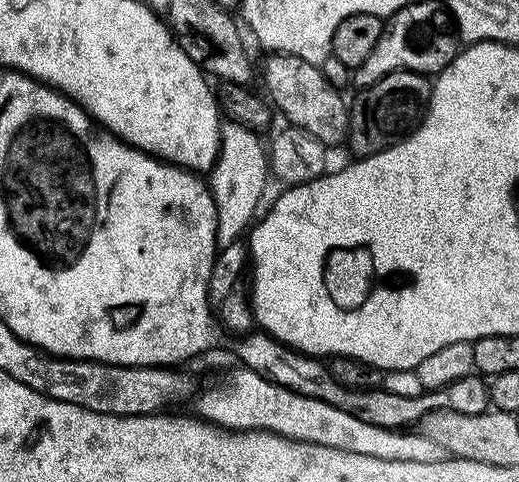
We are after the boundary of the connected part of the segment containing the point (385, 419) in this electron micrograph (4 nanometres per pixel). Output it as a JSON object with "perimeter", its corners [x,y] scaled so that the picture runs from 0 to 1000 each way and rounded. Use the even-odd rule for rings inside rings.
{"perimeter":[[[476,693],[466,699],[468,716],[461,722],[466,761],[493,772],[503,784],[526,793],[543,805],[565,809],[582,822],[611,826],[618,834],[634,834],[634,842],[649,842],[680,867],[696,867],[696,876],[711,876],[711,884],[784,892],[805,882],[807,869],[823,855],[859,851],[881,859],[927,859],[942,846],[942,805],[933,782],[909,776],[873,793],[863,805],[840,805],[817,811],[803,826],[778,826],[775,817],[750,817],[734,801],[694,809],[667,805],[649,784],[642,784],[636,761],[620,745],[592,739],[584,730],[568,730],[553,716],[528,705],[513,693]]]}

